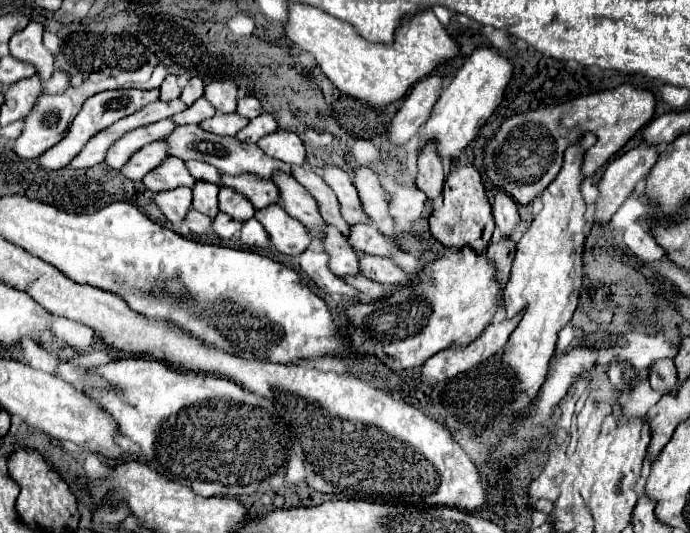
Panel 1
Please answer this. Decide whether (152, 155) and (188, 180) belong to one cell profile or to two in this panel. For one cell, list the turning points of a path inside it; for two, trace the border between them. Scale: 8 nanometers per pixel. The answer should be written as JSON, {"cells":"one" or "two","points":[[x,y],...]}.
{"cells":"two","points":[[141,181],[144,175],[159,167],[160,163],[163,163],[163,160],[169,156]]}

